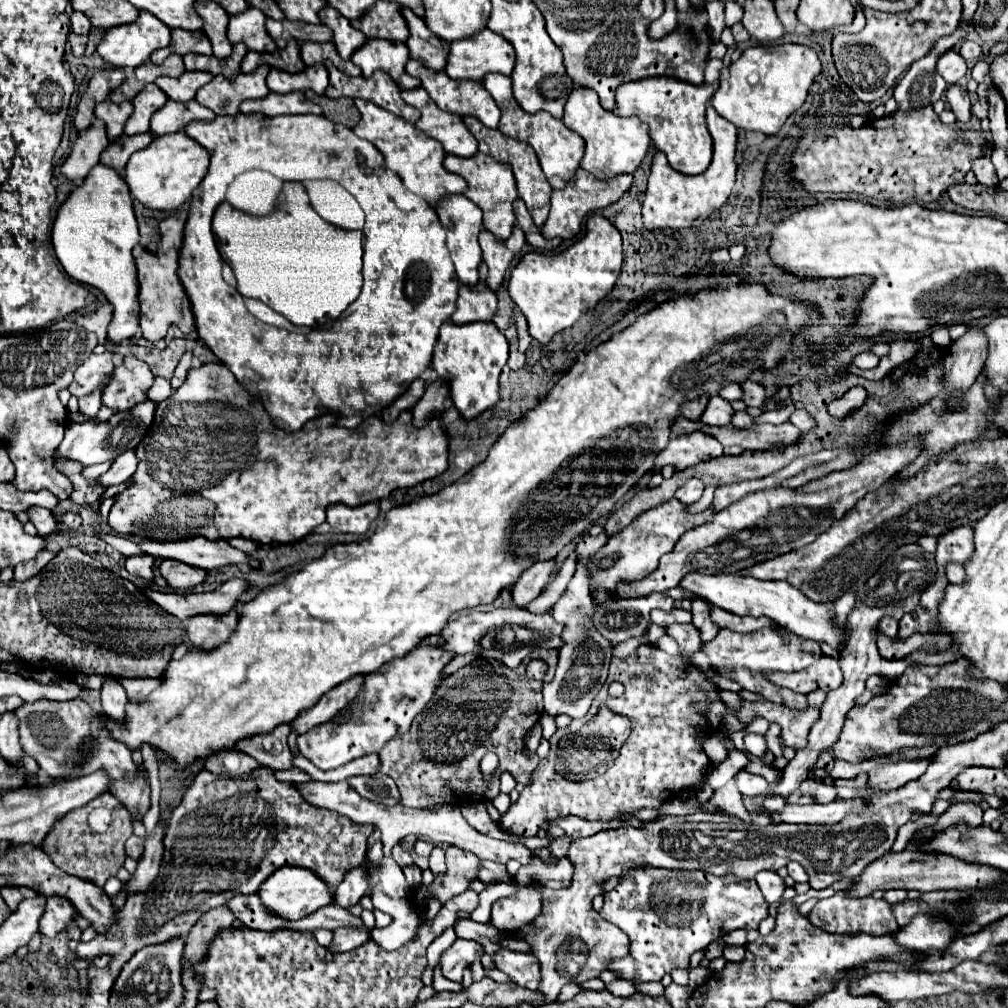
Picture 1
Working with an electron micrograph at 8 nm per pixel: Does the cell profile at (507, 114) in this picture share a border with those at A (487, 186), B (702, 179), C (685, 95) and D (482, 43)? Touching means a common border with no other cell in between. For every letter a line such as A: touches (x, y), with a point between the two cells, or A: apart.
A: apart
B: apart
C: apart
D: touches (495, 73)

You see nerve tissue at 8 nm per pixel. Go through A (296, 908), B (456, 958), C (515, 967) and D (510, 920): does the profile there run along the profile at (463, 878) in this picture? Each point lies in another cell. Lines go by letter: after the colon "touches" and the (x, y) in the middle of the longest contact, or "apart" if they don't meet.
A: apart
B: apart
C: apart
D: apart

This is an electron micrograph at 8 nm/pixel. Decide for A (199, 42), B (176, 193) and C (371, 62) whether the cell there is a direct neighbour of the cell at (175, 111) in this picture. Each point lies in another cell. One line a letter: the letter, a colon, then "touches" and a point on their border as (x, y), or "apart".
A: apart
B: touches (168, 133)
C: apart

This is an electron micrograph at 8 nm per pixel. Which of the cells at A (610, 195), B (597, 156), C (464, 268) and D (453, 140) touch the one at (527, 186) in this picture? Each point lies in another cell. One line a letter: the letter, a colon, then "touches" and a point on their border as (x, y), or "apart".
A: touches (549, 208)
B: apart
C: apart
D: touches (470, 132)

